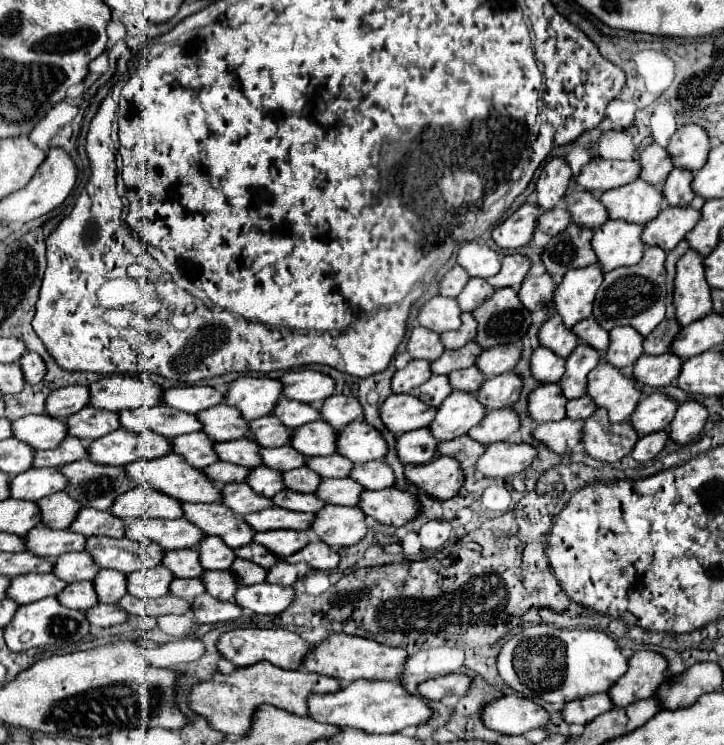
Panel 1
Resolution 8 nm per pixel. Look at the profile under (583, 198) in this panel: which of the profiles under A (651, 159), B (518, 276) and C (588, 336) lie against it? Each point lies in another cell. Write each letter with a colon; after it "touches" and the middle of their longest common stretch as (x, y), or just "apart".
A: apart
B: apart
C: apart

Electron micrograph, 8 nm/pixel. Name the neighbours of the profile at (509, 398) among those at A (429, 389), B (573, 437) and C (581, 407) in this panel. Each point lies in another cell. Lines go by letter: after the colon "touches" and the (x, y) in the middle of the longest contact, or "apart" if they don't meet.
A: apart
B: apart
C: apart

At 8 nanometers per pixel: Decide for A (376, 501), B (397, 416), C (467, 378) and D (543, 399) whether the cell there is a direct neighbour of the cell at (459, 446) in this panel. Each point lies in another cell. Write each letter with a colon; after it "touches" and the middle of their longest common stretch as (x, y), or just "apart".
A: apart
B: apart
C: apart
D: apart

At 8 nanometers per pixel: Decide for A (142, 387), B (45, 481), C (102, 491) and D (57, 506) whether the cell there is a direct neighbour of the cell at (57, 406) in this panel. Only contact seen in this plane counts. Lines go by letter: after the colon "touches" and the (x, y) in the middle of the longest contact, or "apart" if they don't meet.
A: touches (90, 395)
B: apart
C: apart
D: apart

